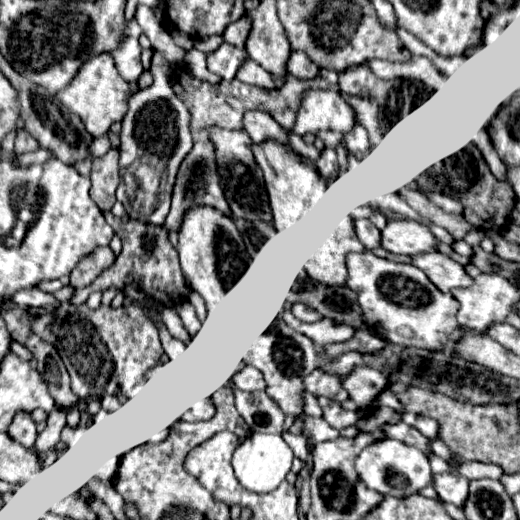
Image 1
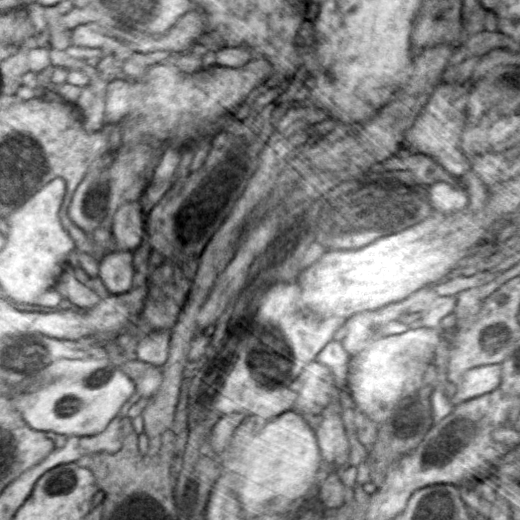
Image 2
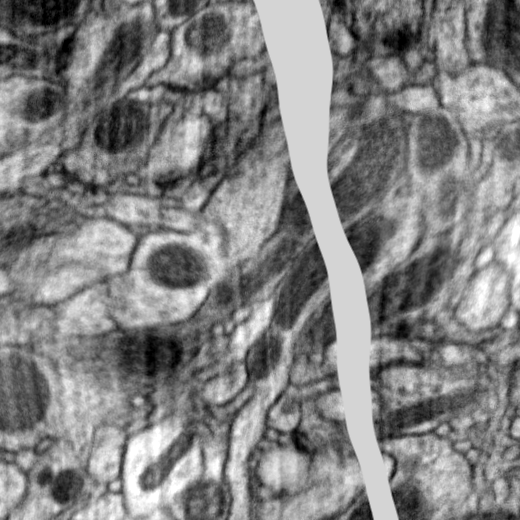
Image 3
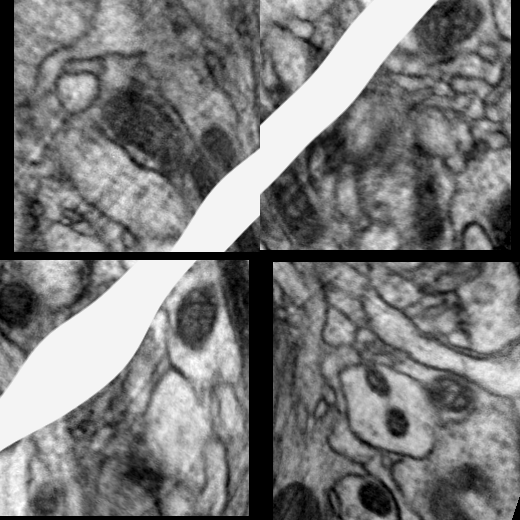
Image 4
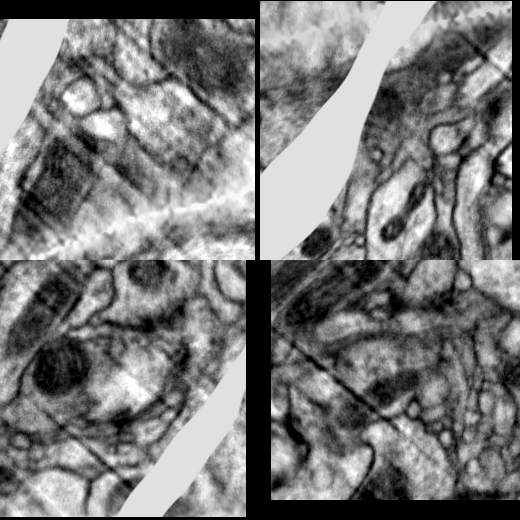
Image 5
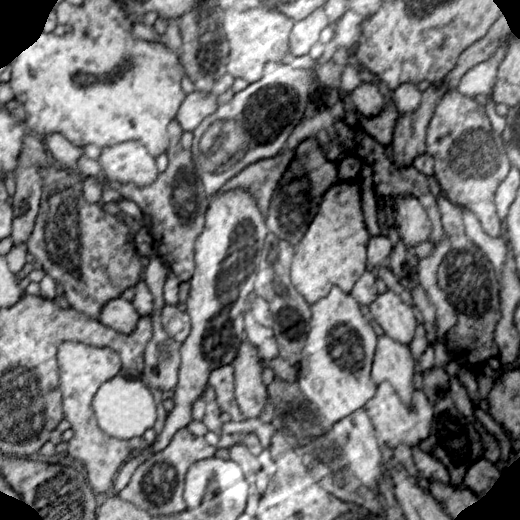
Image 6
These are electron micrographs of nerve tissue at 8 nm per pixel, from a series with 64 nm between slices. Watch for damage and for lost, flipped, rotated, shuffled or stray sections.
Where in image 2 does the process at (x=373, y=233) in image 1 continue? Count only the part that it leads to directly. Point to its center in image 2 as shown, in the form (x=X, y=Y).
(x=313, y=387)

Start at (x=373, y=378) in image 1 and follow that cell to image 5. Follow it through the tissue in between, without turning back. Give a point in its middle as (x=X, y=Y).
(x=498, y=61)

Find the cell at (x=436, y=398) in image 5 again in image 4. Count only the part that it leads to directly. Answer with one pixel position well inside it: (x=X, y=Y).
(x=432, y=129)

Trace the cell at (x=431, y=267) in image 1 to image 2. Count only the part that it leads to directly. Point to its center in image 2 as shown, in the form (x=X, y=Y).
(x=276, y=464)

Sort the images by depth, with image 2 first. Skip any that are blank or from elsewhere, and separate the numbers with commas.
2, 4, 5, 3, 6, 1

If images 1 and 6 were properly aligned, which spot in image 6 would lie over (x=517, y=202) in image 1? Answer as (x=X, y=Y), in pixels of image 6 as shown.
(x=494, y=357)

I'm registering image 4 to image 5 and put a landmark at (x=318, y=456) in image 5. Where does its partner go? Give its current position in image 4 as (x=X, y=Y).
(x=465, y=288)

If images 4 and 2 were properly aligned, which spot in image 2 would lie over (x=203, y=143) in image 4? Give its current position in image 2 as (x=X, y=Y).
(x=300, y=202)

